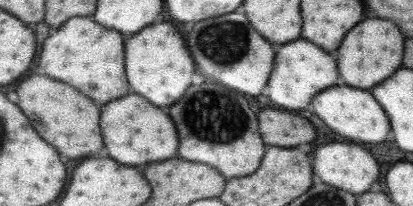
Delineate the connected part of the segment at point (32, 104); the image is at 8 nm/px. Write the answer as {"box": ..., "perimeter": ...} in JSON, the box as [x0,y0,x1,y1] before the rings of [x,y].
{"box":[16,76,102,158],"perimeter":[[[30,76],[18,84],[16,92],[16,106],[26,114],[30,126],[38,132],[38,136],[42,136],[42,140],[54,146],[60,154],[68,158],[78,158],[102,150],[102,138],[98,130],[100,108],[94,106],[90,98],[48,76]]]}

